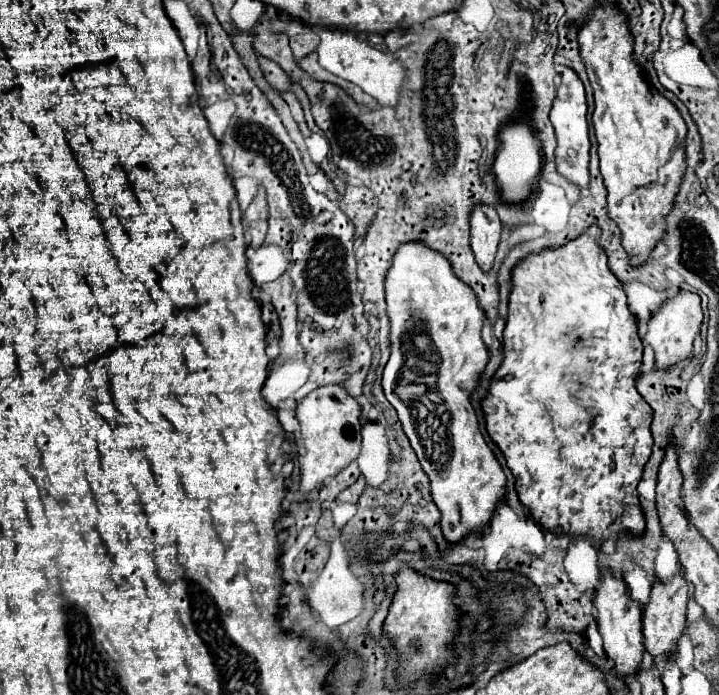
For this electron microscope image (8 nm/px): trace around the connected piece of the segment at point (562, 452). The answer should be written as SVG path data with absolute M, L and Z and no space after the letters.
M599 227L587 229L581 237L569 241L563 247L557 249L545 249L541 253L535 253L521 261L515 271L513 271L513 291L509 299L509 319L503 331L503 363L497 369L489 393L483 401L483 411L487 417L487 433L491 441L503 451L507 459L507 467L511 469L513 477L517 479L515 487L519 493L519 501L523 507L529 511L531 519L545 531L555 533L555 529L561 527L565 535L571 539L575 537L589 537L593 543L603 545L607 539L619 539L619 535L629 533L629 535L643 535L645 533L645 517L643 509L639 505L639 495L637 495L637 485L643 475L643 467L651 455L653 447L653 437L651 437L651 419L653 419L653 409L643 401L643 397L635 389L635 381L639 375L641 367L641 357L643 357L643 345L637 335L637 321L627 309L627 295L623 291L623 285L619 279L611 273L607 267L607 255L605 251L597 245L601 231Z

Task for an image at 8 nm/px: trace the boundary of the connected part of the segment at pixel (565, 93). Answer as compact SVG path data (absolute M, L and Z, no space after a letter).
M565 69L561 75L561 87L557 89L557 97L553 101L551 109L551 123L555 127L557 135L557 171L571 183L575 183L581 189L587 189L589 185L589 125L587 125L587 101L585 101L585 89L583 83L571 69Z

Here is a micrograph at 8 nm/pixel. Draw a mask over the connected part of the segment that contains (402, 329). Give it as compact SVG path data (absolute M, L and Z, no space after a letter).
M403 243L399 247L387 271L385 291L391 319L391 357L383 373L383 391L387 401L395 407L403 431L431 481L431 497L441 513L439 523L445 541L461 543L471 533L483 533L507 495L505 473L485 443L471 405L471 393L477 389L481 373L489 363L489 351L481 339L485 315L479 309L473 289L467 289L467 285L455 277L449 261L423 243Z

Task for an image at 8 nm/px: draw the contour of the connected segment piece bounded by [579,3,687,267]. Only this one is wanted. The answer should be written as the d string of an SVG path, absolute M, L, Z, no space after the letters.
M597 3L589 21L579 31L579 45L581 59L587 67L587 75L595 93L593 127L599 141L601 175L609 191L607 213L623 233L621 245L625 247L631 265L639 267L649 261L653 249L665 237L667 213L673 209L673 201L679 193L679 185L685 175L687 127L671 101L667 101L661 93L651 93L649 83L645 81L639 65L633 59L633 37L627 25L627 17L621 11Z

